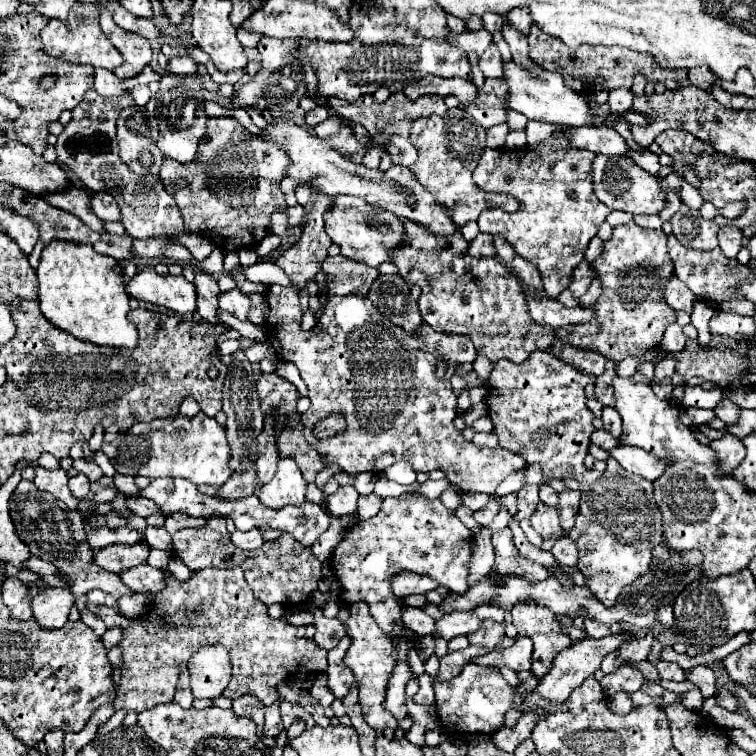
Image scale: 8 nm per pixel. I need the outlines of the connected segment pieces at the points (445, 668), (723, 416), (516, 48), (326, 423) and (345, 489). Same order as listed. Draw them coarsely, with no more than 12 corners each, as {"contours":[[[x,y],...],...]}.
{"contours":[[[468,646],[448,652],[440,660],[438,680],[454,678],[470,658],[490,650]],[[720,400],[716,416],[726,424],[738,424],[740,406]],[[506,22],[502,34],[518,66],[532,70],[538,64],[528,56],[528,38]],[[328,416],[316,426],[318,438],[344,430],[344,418]],[[352,486],[328,496],[328,511],[342,517],[356,512],[358,492]]]}

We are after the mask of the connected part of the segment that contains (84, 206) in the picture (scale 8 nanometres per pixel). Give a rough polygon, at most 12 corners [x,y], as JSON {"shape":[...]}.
{"shape":[[70,186],[64,194],[46,198],[84,220],[92,230],[106,232],[90,206],[82,186]]}

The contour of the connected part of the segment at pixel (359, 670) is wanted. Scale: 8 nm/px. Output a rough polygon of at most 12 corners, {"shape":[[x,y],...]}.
{"shape":[[368,604],[350,606],[344,664],[354,672],[364,720],[398,728],[384,708],[396,648]]}

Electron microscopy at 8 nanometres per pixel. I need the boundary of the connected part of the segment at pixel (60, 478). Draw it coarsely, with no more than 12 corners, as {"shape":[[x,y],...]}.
{"shape":[[36,468],[34,484],[70,508],[78,498],[68,490],[66,470]]}

